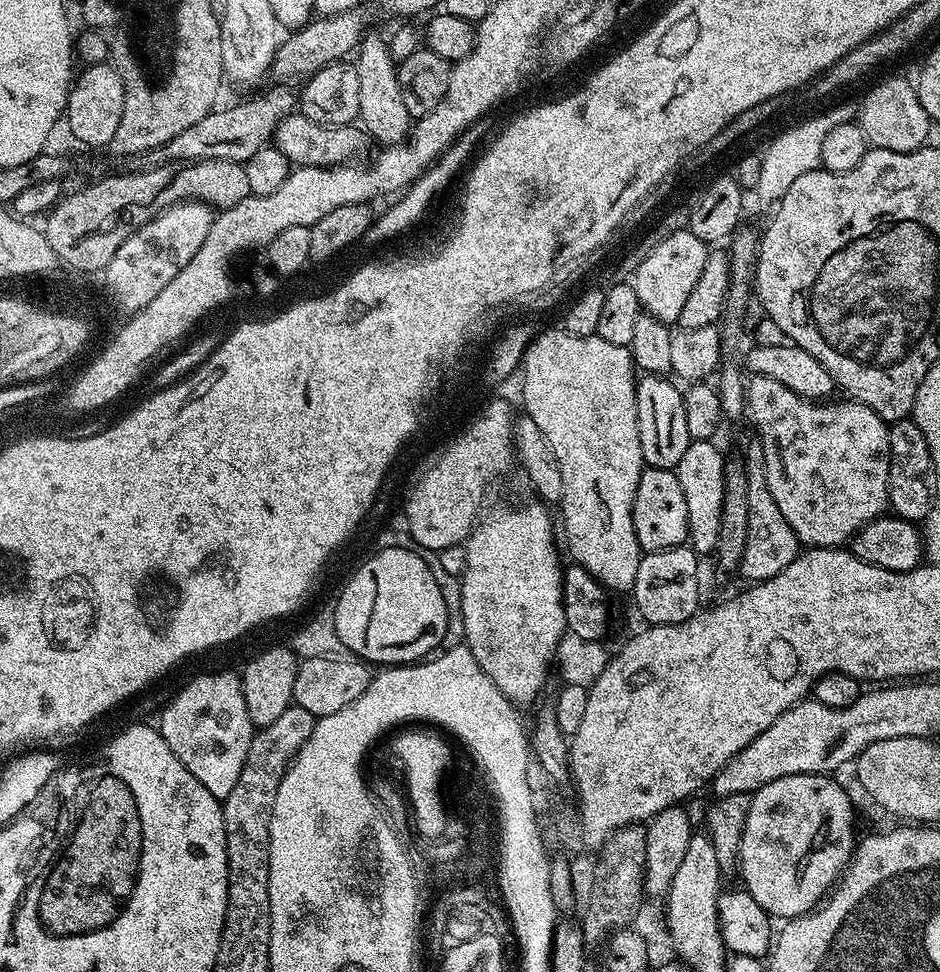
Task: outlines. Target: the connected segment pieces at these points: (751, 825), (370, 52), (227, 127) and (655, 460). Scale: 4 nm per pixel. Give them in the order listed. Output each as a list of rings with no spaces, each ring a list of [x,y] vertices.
[[[790,774],[786,778],[778,778],[774,782],[766,782],[766,786],[755,789],[751,793],[750,810],[746,816],[744,833],[740,839],[738,872],[744,875],[743,887],[752,895],[754,902],[758,902],[758,906],[762,906],[762,910],[766,910],[773,917],[784,916],[783,919],[789,921],[796,916],[807,916],[831,893],[834,885],[843,876],[844,869],[852,861],[852,854],[858,843],[858,835],[856,836],[856,812],[852,809],[852,800],[848,797],[847,790],[838,781],[832,779],[836,778],[828,774]]]
[[[365,35],[361,40],[358,55],[354,60],[358,70],[358,102],[360,103],[358,120],[363,131],[371,139],[373,136],[377,140],[377,145],[403,144],[408,139],[414,118],[402,103],[402,90],[398,90],[398,78],[396,77],[398,64],[391,58],[389,41],[372,35]]]
[[[275,83],[269,92],[256,96],[245,104],[232,104],[229,108],[223,106],[208,112],[206,118],[194,122],[170,138],[161,148],[155,148],[147,153],[146,160],[149,165],[159,166],[169,162],[191,162],[193,160],[229,160],[243,164],[258,150],[262,150],[275,137],[276,127],[282,118],[293,115],[298,104],[298,92],[291,83]]]
[[[641,375],[636,382],[638,406],[638,438],[642,442],[642,458],[650,468],[675,469],[678,458],[686,454],[686,446],[692,443],[690,430],[686,430],[686,406],[684,393],[664,376]]]

